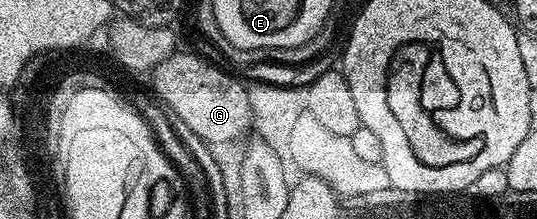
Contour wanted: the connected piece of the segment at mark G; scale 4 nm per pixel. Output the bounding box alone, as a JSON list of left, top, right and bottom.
[151,51,246,140]

